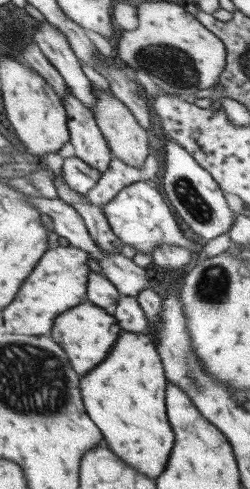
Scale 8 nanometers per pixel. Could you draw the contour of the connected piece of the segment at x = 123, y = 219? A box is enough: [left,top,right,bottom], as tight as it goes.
[101,180,196,254]

